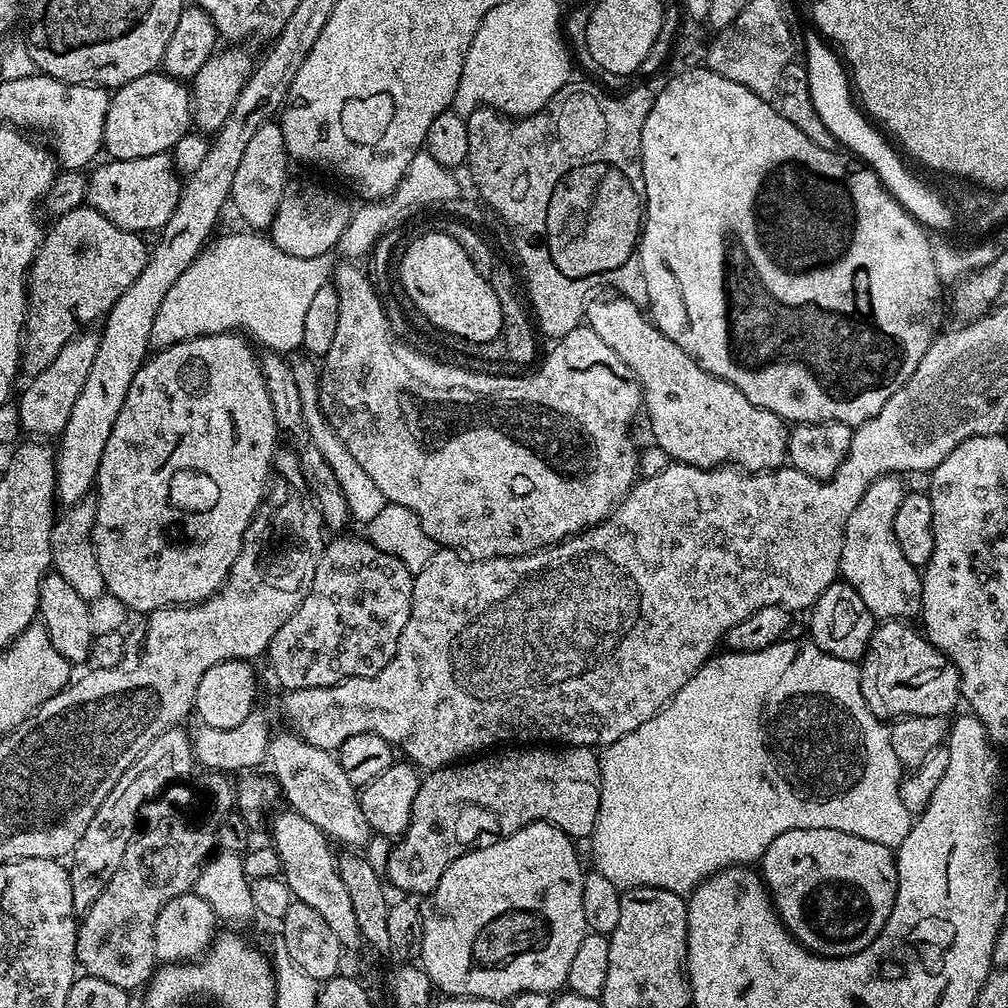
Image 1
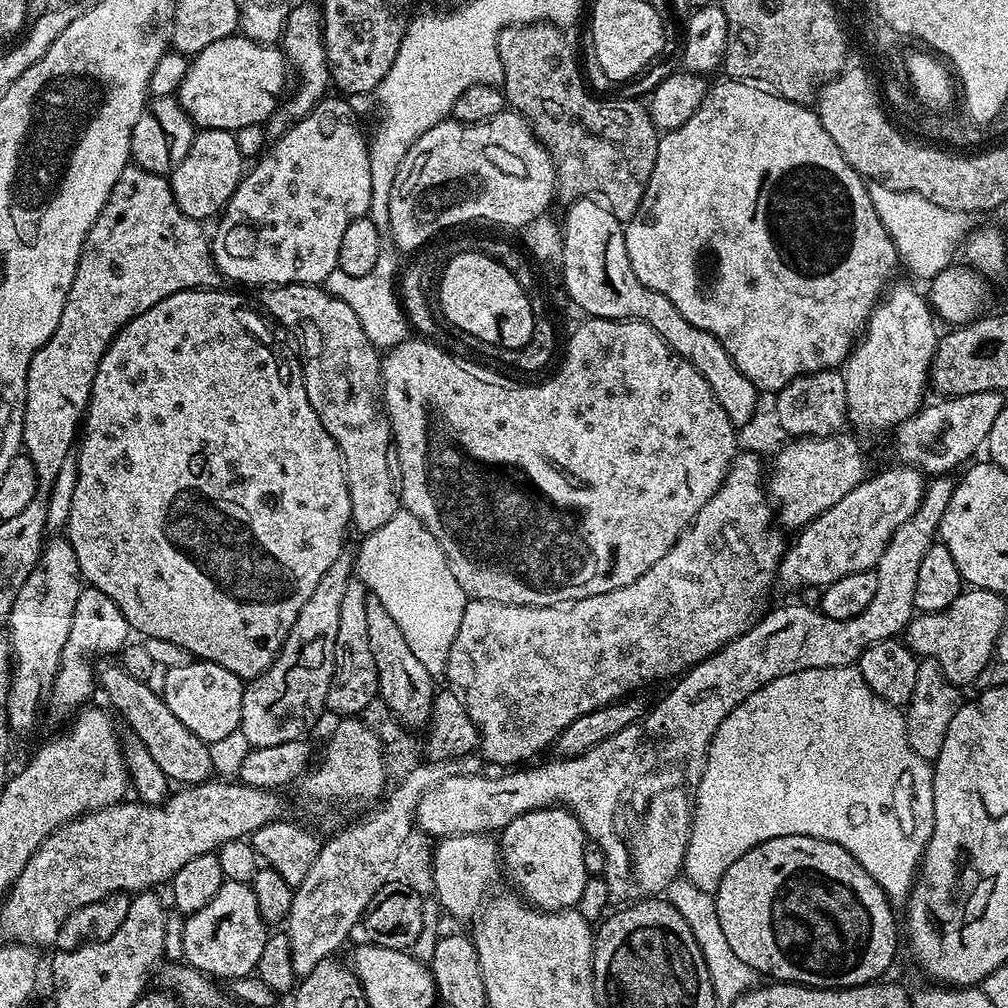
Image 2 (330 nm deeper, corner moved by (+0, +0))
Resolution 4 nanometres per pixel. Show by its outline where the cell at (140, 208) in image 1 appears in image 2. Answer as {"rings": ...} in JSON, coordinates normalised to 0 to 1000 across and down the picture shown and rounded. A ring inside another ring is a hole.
{"rings":[[[203,127],[195,130],[185,157],[181,157],[181,161],[177,161],[177,165],[169,173],[173,200],[177,200],[177,208],[181,208],[181,212],[206,220],[210,213],[213,215],[221,211],[232,188],[244,174],[244,162],[242,163],[242,155],[238,152],[234,135],[233,130],[224,127]]]}

